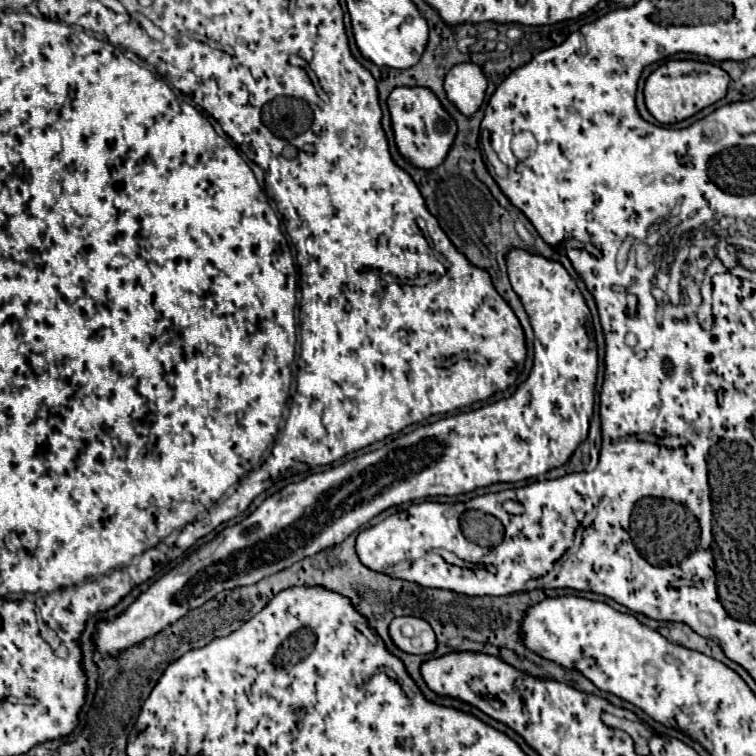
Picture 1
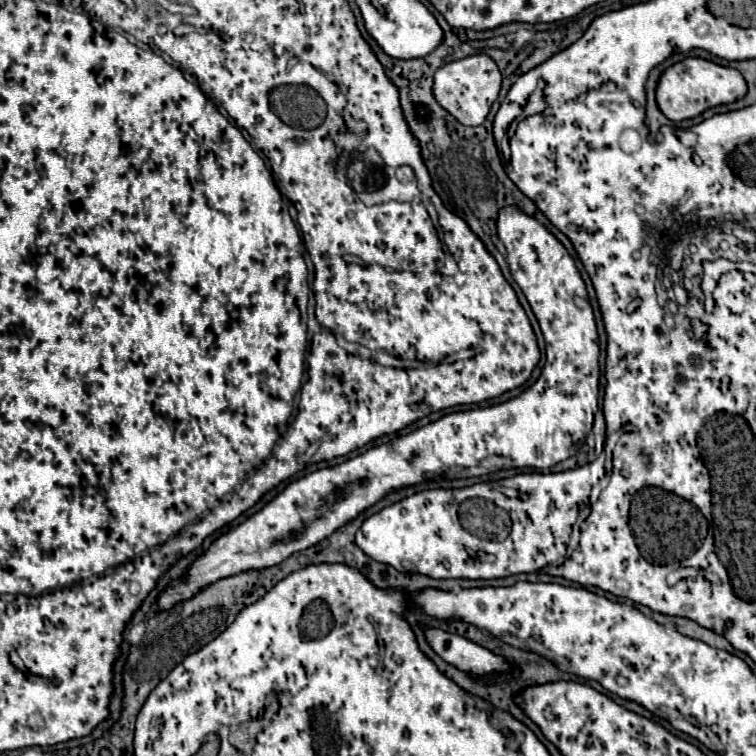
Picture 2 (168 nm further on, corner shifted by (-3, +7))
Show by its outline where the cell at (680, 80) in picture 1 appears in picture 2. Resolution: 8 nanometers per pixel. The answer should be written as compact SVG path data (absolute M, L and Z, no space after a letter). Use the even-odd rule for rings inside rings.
M687 57L663 71L663 75L659 77L655 97L657 97L657 105L661 113L667 119L683 121L683 119L697 117L709 107L741 99L745 93L747 93L747 83L737 69L723 67L723 65L717 65L707 59L699 59L699 57Z

